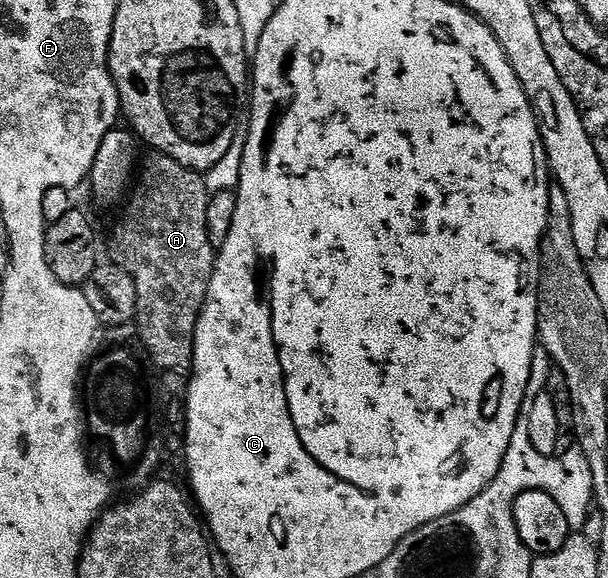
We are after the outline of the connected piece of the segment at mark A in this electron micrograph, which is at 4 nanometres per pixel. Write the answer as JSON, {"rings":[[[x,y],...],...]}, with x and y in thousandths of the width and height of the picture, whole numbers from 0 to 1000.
{"rings":[[[255,263],[247,268],[250,273],[242,282],[234,282],[235,310],[229,315],[229,330],[215,343],[215,351],[209,356],[209,365],[202,370],[202,379],[189,391],[189,413],[183,419],[183,439],[188,458],[197,460],[212,478],[219,478],[219,491],[225,498],[225,566],[229,564],[229,585],[235,590],[235,599],[242,604],[242,612],[263,635],[268,644],[291,644],[303,651],[314,645],[314,625],[321,614],[321,569],[327,559],[327,548],[334,538],[334,528],[340,524],[340,500],[347,490],[347,479],[354,469],[354,450],[357,445],[355,427],[344,422],[344,405],[337,394],[337,367],[340,365],[342,329],[336,310],[322,296],[308,294],[291,277],[278,270]]]}

